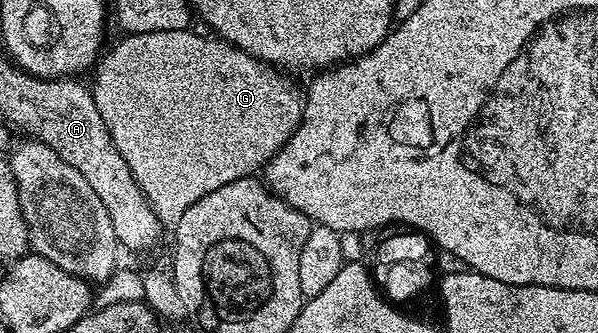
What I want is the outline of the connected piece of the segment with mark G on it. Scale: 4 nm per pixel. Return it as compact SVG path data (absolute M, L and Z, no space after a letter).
M188 29L186 31L154 31L136 35L124 34L122 38L123 40L116 47L108 46L96 62L93 68L95 83L93 82L91 92L97 101L97 109L101 112L101 117L113 137L113 145L117 145L121 157L125 157L137 185L145 193L149 205L157 213L160 224L164 228L176 227L181 221L181 216L185 214L185 209L189 209L189 205L201 201L201 197L213 193L213 189L221 189L221 185L229 185L238 179L254 176L256 172L266 167L267 160L272 159L293 137L293 133L303 119L304 92L300 88L298 91L287 80L290 78L284 72L272 67L270 63L262 63L261 60L255 59L231 43L223 42L218 37L206 39L205 36L198 35L195 29Z

